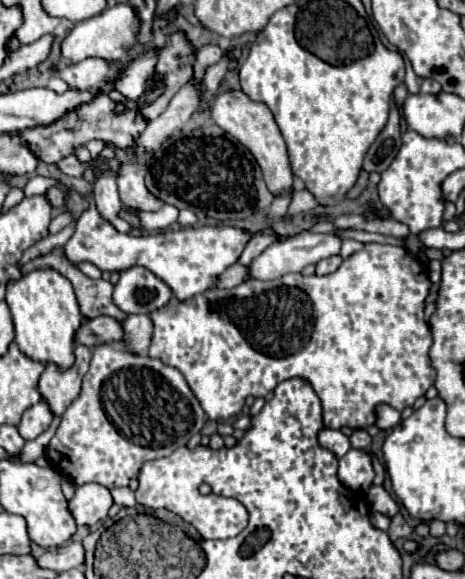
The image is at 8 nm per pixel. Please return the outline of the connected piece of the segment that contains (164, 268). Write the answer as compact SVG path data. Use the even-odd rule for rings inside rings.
M89 206L81 214L81 222L77 222L73 236L63 248L63 254L69 262L91 262L99 270L127 270L131 266L145 266L157 278L161 278L179 300L193 298L207 288L215 286L217 276L237 262L243 246L251 238L249 232L229 226L201 226L201 228L181 228L167 230L151 236L129 236L117 232L109 222L105 222L95 206Z

